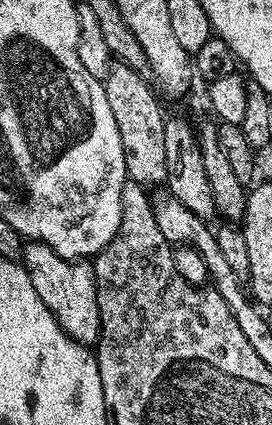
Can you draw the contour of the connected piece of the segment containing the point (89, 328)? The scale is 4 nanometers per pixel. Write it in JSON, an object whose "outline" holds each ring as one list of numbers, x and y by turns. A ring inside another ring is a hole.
{"outline":[[28,243,23,246,22,264,38,291,38,299,56,316,65,333,85,347,95,346,100,339,100,312,96,294,96,274,88,263,73,263,69,258,58,255,48,245]]}

